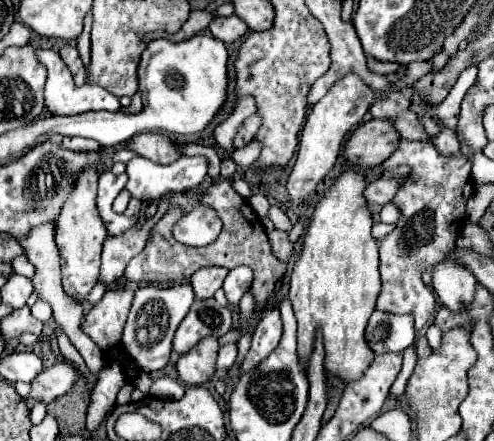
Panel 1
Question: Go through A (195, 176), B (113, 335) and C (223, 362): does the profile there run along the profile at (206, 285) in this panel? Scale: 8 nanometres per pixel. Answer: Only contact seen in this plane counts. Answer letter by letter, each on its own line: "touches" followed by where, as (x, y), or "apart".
A: apart
B: apart
C: apart

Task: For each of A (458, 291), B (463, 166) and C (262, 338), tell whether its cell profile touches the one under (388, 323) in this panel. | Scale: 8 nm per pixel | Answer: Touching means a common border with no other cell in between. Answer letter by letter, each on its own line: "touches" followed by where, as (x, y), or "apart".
A: apart
B: touches (399, 314)
C: apart

